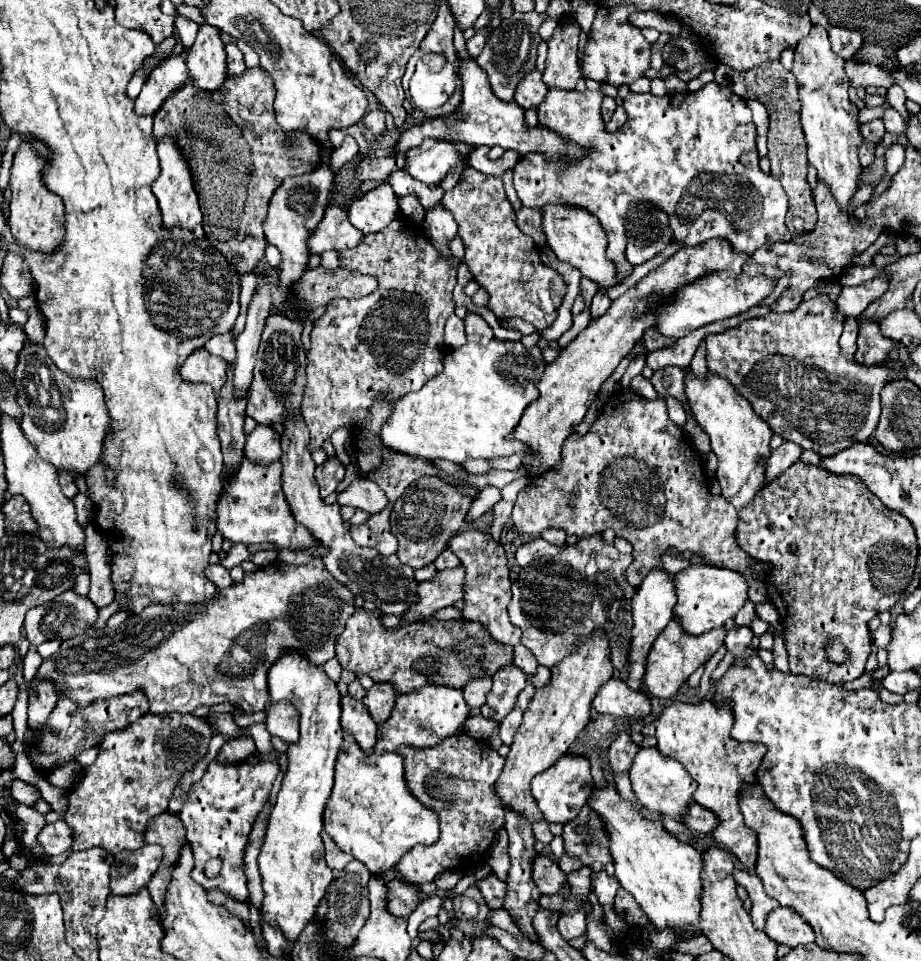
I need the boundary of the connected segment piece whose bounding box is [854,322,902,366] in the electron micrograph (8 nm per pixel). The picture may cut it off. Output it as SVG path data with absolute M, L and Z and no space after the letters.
M864 322L862 332L858 334L858 350L854 354L856 362L862 366L876 366L888 360L890 350L898 350L902 344L896 340L886 340L878 324Z

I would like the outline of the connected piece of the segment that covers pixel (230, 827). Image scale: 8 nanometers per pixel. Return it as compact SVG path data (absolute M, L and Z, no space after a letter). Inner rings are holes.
M214 760L210 762L202 780L192 786L190 796L178 816L186 826L186 838L194 852L196 864L192 870L192 878L204 890L216 886L226 894L234 896L236 900L248 900L248 886L244 876L244 848L252 824L268 798L276 774L278 774L278 766L272 762L254 764L254 766L240 762L234 766L224 766ZM210 858L222 860L222 870L216 878L206 878L204 874L204 864Z

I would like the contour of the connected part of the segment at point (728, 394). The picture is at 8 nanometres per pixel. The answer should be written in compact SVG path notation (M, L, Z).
M686 370L684 394L692 404L692 412L700 426L708 432L712 450L718 458L716 480L722 486L722 496L736 508L742 510L754 500L760 488L768 486L766 480L766 460L772 454L770 440L772 432L766 420L762 420L750 406L750 402L736 392L736 388L714 374L708 374L708 380L698 380L690 370Z

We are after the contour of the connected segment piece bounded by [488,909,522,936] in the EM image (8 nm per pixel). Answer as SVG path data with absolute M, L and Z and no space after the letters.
M505 909L492 910L491 916L488 915L488 920L492 925L503 929L515 936L521 936L522 933Z

